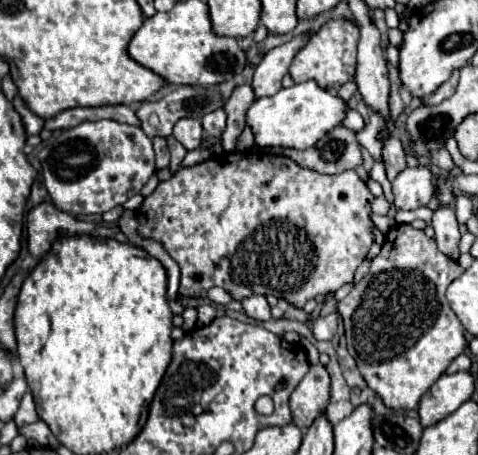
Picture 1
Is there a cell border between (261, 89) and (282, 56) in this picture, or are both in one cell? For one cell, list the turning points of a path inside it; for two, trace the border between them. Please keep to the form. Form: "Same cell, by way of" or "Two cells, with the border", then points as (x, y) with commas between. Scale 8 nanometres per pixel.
Same cell, by way of (274, 70)

